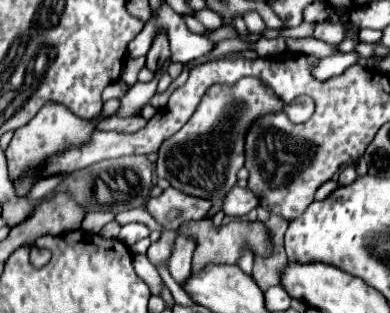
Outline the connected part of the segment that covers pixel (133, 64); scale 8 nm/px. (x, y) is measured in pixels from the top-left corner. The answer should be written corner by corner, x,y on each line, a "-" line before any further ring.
134,57
134,59
128,59
124,69
122,69
122,77
128,77
128,85
136,83
136,77
138,77
138,71
146,65
146,57

